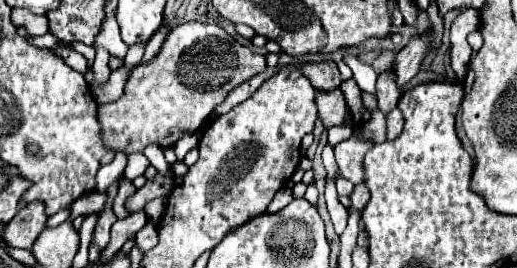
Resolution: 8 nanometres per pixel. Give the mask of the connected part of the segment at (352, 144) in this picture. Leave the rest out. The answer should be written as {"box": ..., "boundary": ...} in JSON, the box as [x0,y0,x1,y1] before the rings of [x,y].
{"box":[334,134,372,182],"boundary":[[[352,134],[352,138],[340,142],[340,144],[334,148],[340,174],[342,174],[346,180],[350,180],[350,182],[364,182],[362,160],[364,160],[364,154],[366,154],[370,148],[372,148],[372,142],[360,140],[360,138],[356,138],[356,134]]]}

